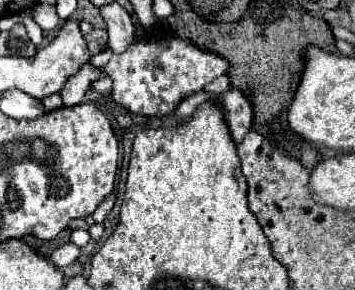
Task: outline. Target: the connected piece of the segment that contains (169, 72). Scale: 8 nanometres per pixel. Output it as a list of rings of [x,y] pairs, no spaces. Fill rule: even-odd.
[[[157,34],[149,42],[139,42],[129,48],[125,54],[115,54],[105,70],[99,70],[95,66],[85,64],[75,76],[71,76],[63,86],[61,86],[61,98],[65,106],[75,106],[81,104],[91,80],[99,80],[103,76],[113,78],[113,100],[123,104],[127,110],[135,114],[145,114],[145,116],[157,116],[163,118],[167,114],[173,114],[175,108],[179,106],[181,98],[187,94],[193,94],[201,90],[205,84],[209,84],[213,78],[225,74],[229,70],[229,62],[217,54],[205,52],[195,48],[189,40],[175,38],[175,36],[165,36]]]

